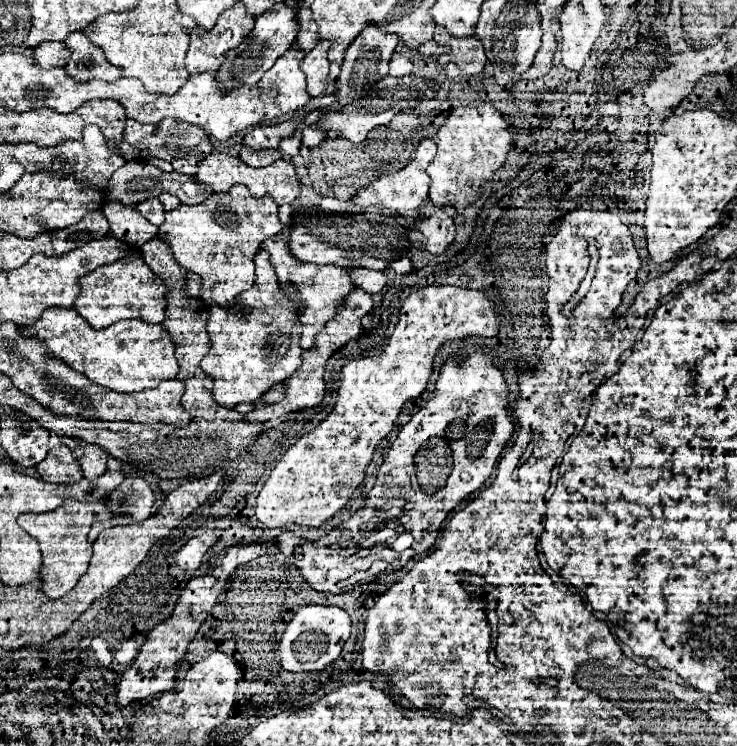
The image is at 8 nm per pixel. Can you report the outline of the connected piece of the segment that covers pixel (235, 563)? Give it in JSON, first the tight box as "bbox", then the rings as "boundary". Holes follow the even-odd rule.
{"bbox":[116,543,274,709],"boundary":[[[274,543],[272,545],[228,547],[228,551],[218,557],[218,563],[214,567],[210,567],[210,573],[206,577],[194,577],[188,581],[188,585],[184,587],[184,591],[176,603],[174,615],[168,621],[160,623],[154,631],[148,633],[148,639],[146,639],[144,647],[140,649],[136,661],[130,665],[130,671],[124,671],[120,685],[118,685],[118,695],[116,695],[116,705],[120,709],[132,701],[146,699],[148,695],[176,689],[176,665],[184,661],[186,651],[188,651],[188,643],[194,639],[200,625],[210,615],[210,609],[218,603],[218,595],[222,593],[224,583],[232,577],[232,573],[238,567],[242,567],[242,565],[250,563],[252,559],[266,555],[266,553],[274,553]],[[218,579],[222,579],[222,581],[218,581]]]}

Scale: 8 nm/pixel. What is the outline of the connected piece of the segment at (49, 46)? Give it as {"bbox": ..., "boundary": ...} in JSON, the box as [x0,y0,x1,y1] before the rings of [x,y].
{"bbox":[34,43,70,67],"boundary":[[[40,43],[34,49],[34,59],[40,67],[64,67],[70,59],[70,49],[64,43]]]}

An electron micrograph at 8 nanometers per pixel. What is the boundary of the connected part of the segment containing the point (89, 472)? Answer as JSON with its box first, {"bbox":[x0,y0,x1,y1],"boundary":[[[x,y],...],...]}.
{"bbox":[78,443,108,481],"boundary":[[[78,443],[84,449],[84,457],[80,459],[84,477],[88,481],[98,479],[104,471],[106,471],[106,461],[108,461],[108,453],[104,453],[100,447],[92,447],[86,443]]]}

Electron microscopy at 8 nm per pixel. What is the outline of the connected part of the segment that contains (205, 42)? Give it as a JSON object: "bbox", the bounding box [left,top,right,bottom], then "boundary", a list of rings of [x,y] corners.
{"bbox":[186,1,254,73],"boundary":[[[238,1],[232,9],[220,15],[216,27],[204,31],[202,27],[194,27],[190,33],[190,49],[186,55],[186,67],[194,73],[218,71],[224,55],[230,49],[236,49],[244,37],[252,31],[254,19],[246,13],[242,1]]]}

